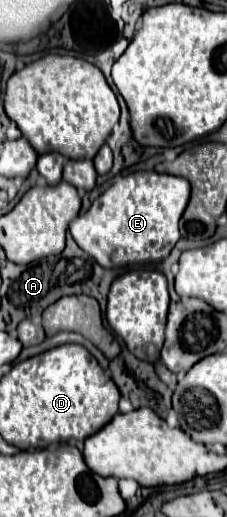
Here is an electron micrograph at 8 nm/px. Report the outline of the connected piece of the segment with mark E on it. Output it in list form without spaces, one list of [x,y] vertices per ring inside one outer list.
[[[134,171],[128,175],[118,175],[115,181],[98,197],[94,199],[92,207],[78,215],[70,223],[70,233],[80,249],[84,249],[88,255],[92,255],[102,267],[116,269],[136,263],[156,263],[170,255],[172,247],[180,239],[178,233],[178,221],[188,205],[190,199],[190,183],[184,177],[174,175],[162,175],[156,171]]]

